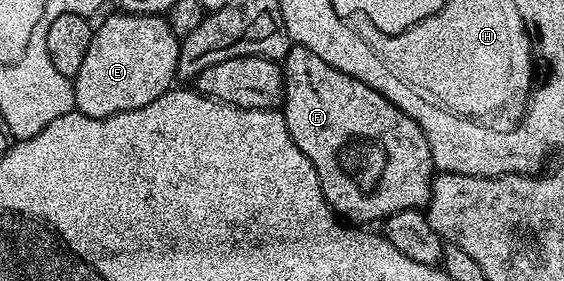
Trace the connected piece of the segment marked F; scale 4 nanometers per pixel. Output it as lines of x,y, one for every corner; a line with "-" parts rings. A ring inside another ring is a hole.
293,45
288,50
288,54
285,55
282,62
282,68
284,70
282,112
286,119
286,127
290,131
294,143
298,143
302,155
306,155
306,159
310,159
314,171
318,171
318,183
322,187
322,195
336,214
348,223
368,223
364,221
377,220
376,222
379,222
381,219
394,215
398,211
406,211
407,209
423,210
427,206
432,194
432,179
434,176
430,143
426,143
426,135
422,131
422,127
414,119
410,119
410,115
406,115
401,109
394,107
394,103
390,103
381,93
374,91
374,87
370,87
334,67
330,67
325,61
318,59
318,55
314,55
314,51
310,51
301,45

